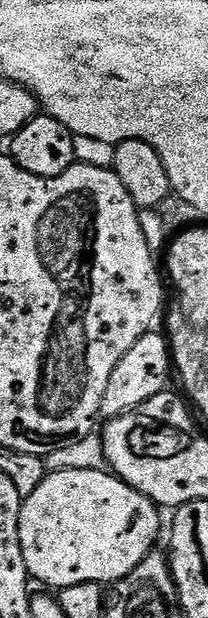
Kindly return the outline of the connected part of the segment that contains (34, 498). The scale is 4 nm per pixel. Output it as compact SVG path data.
M87 469L86 471L58 471L57 473L49 472L47 477L42 479L42 483L38 483L38 491L34 491L34 495L23 498L20 507L20 542L22 543L22 553L24 562L28 568L29 574L33 578L36 577L44 585L49 585L52 591L69 589L75 585L82 583L94 583L100 585L104 581L123 582L125 577L131 575L134 567L138 567L147 559L149 553L153 552L156 536L160 533L160 513L161 510L146 495L142 495L134 487L130 487L119 477L104 469Z

